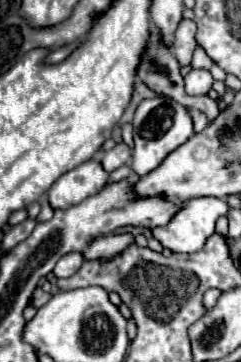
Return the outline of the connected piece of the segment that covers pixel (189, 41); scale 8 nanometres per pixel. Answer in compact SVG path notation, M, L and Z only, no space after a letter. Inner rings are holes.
M183 19L175 31L175 39L173 39L173 53L179 61L179 65L189 65L191 63L191 55L193 49L197 47L195 41L195 23L191 19Z

